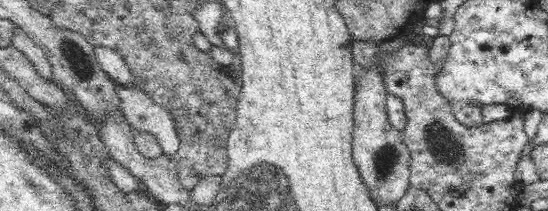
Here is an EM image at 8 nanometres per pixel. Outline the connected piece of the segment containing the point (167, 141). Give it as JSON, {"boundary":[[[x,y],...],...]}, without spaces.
{"boundary":[[[137,86],[117,88],[120,108],[134,133],[152,134],[165,156],[174,155],[179,149],[180,139],[173,116],[160,104],[156,104],[148,93]]]}

